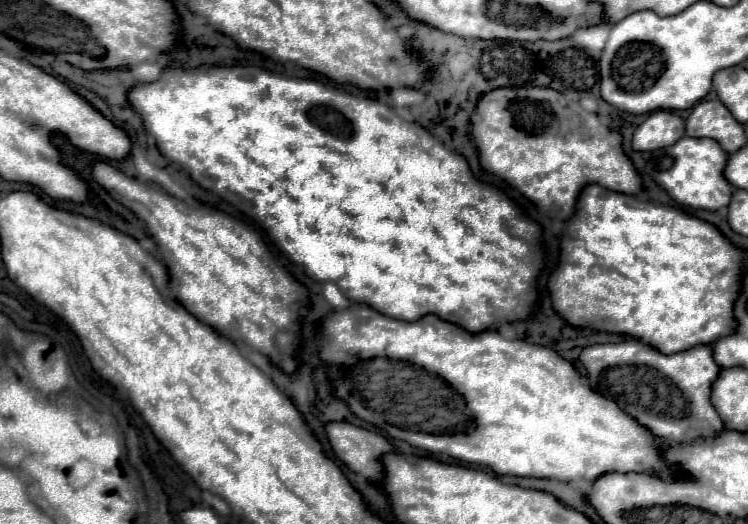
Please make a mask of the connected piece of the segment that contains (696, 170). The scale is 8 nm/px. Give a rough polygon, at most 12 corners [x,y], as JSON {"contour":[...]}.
{"contour":[[680,138],[646,172],[688,208],[732,200],[728,152],[716,140]]}

